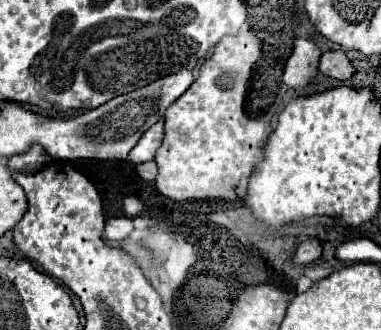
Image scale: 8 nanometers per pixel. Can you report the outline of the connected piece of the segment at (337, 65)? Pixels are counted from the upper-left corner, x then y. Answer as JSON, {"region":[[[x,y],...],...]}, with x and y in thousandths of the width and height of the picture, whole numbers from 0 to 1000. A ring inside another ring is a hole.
{"region":[[[864,152],[843,170],[843,194],[837,194],[837,212],[864,230],[864,236],[879,236],[890,248],[906,248],[906,242],[921,242],[921,230],[932,224],[932,206],[921,200],[916,176],[906,170],[906,158],[885,158],[885,152]]]}

